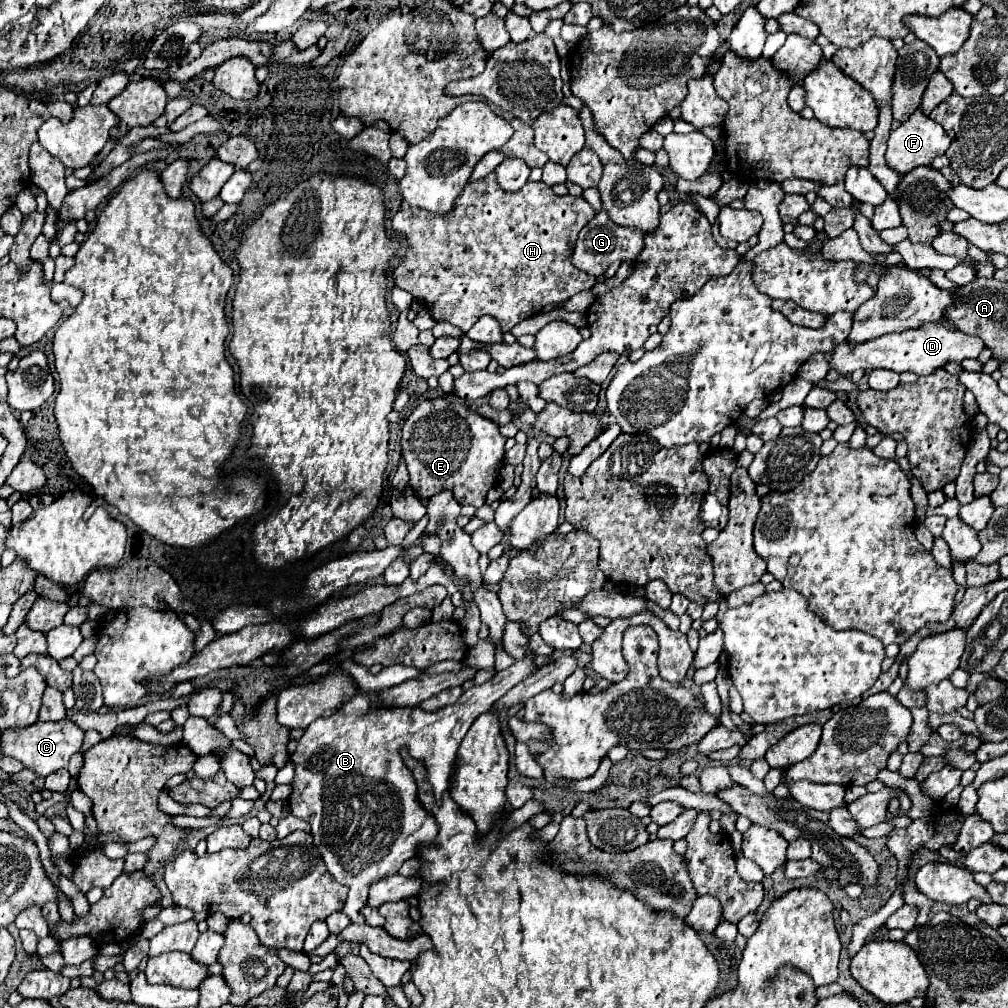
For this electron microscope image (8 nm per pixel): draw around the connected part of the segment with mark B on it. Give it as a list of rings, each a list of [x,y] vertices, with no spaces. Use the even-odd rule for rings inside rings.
[[[525,656],[517,660],[507,670],[497,672],[489,682],[481,686],[473,686],[461,694],[461,698],[445,706],[437,712],[425,712],[423,708],[369,708],[369,694],[355,694],[339,712],[335,712],[329,718],[315,720],[305,730],[303,738],[299,740],[297,750],[291,754],[291,760],[295,762],[295,778],[293,778],[293,794],[289,798],[291,814],[305,818],[311,822],[311,834],[315,838],[315,846],[319,848],[329,874],[339,882],[349,886],[349,894],[343,906],[343,912],[349,916],[351,922],[365,924],[365,918],[361,916],[361,908],[367,900],[367,890],[373,882],[383,880],[385,876],[397,874],[397,870],[403,866],[403,862],[415,858],[423,846],[429,846],[437,832],[439,824],[431,812],[419,804],[417,798],[417,784],[411,774],[411,770],[405,766],[401,758],[401,748],[407,746],[409,756],[415,760],[421,760],[427,770],[427,780],[433,786],[433,796],[437,804],[441,804],[441,798],[445,790],[449,788],[449,778],[455,768],[455,758],[461,740],[465,738],[467,730],[475,722],[475,718],[483,712],[489,712],[493,704],[507,694],[513,686],[517,686],[521,680],[537,672],[541,666],[535,662],[533,656]]]

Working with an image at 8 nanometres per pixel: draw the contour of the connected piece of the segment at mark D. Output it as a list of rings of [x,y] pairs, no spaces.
[[[943,322],[939,324],[921,324],[921,328],[905,330],[899,334],[885,334],[881,338],[863,342],[855,348],[845,348],[839,344],[833,350],[833,356],[829,360],[829,366],[841,374],[849,374],[855,370],[875,370],[875,368],[887,368],[893,372],[913,372],[917,376],[929,376],[937,368],[943,368],[947,362],[963,362],[969,358],[977,358],[985,344],[977,340],[977,336],[969,336],[961,330],[955,330]]]

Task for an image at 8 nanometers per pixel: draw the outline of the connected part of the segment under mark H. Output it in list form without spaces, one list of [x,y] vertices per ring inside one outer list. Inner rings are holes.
[[[487,174],[483,180],[477,180],[477,182],[471,182],[463,188],[461,196],[457,198],[457,204],[453,208],[453,212],[447,212],[447,214],[441,214],[437,216],[435,212],[425,212],[425,210],[417,210],[417,208],[403,208],[399,210],[395,216],[393,216],[393,230],[397,230],[401,236],[403,236],[403,242],[405,242],[405,256],[403,256],[403,262],[391,272],[393,276],[393,282],[395,286],[407,290],[409,294],[413,294],[415,298],[419,298],[421,302],[425,302],[425,306],[429,308],[429,312],[433,314],[435,320],[445,320],[445,322],[451,322],[453,326],[459,326],[463,332],[469,332],[469,328],[485,314],[497,318],[499,326],[503,332],[509,332],[517,322],[533,316],[533,314],[539,314],[547,304],[557,304],[557,302],[563,302],[567,298],[571,298],[573,294],[581,292],[581,290],[589,290],[593,284],[595,284],[595,276],[589,276],[585,272],[581,272],[579,268],[575,268],[571,264],[571,254],[573,254],[573,244],[581,232],[581,228],[595,216],[593,208],[589,206],[589,202],[583,198],[583,196],[571,196],[571,194],[565,194],[565,196],[557,196],[553,194],[553,190],[545,184],[545,182],[527,182],[519,192],[503,192],[497,182],[495,182],[495,174]]]

